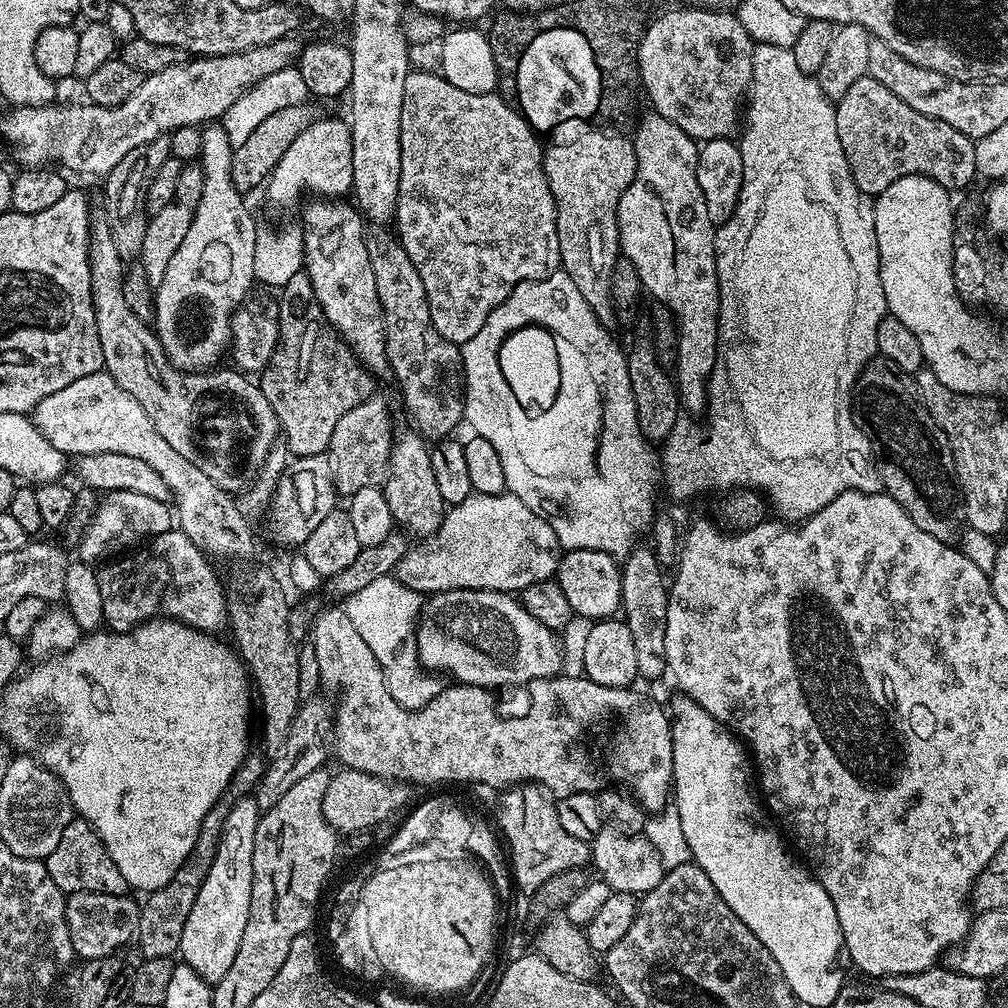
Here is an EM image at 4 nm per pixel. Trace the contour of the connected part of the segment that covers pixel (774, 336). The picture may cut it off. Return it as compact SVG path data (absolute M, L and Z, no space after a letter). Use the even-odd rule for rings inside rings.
M753 43L752 46L752 87L746 96L746 119L742 124L742 131L739 133L738 143L740 145L740 153L742 154L742 174L744 181L742 182L742 190L738 194L738 202L734 214L730 214L730 218L725 224L719 225L716 228L716 273L718 274L718 282L720 283L720 317L718 318L718 346L716 347L716 361L712 370L712 376L708 379L708 404L706 407L706 415L708 414L708 428L699 428L696 424L687 424L686 419L680 418L673 426L672 432L666 439L663 445L664 453L659 453L659 463L662 469L662 484L663 487L668 487L668 492L676 500L688 500L691 496L696 496L702 490L710 488L724 488L729 487L728 484L728 468L736 468L735 487L738 488L754 488L761 494L766 494L766 500L769 505L772 504L777 508L779 515L788 522L803 522L809 516L813 516L821 506L822 501L832 500L836 497L840 488L816 488L816 484L820 484L820 480L824 480L824 484L828 484L828 472L808 472L808 462L814 462L814 452L830 452L830 448L844 448L848 454L872 454L872 452L862 452L858 450L858 444L867 442L867 440L858 440L858 429L861 425L858 423L857 417L854 415L854 401L852 398L852 389L856 386L856 378L860 375L865 366L877 355L876 347L878 346L878 322L882 322L884 316L889 315L888 303L886 302L886 294L882 290L882 274L880 273L880 259L878 258L878 238L874 234L874 210L876 205L873 197L867 196L862 190L858 190L858 186L852 177L850 166L846 162L846 154L842 150L842 142L838 142L838 126L836 125L836 106L833 101L822 94L820 84L811 75L802 72L795 61L794 54L791 48L783 48L782 46L774 46L773 44L758 44Z

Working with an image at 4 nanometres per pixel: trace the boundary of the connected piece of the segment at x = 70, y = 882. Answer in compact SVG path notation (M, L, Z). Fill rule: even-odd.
M73 818L68 823L66 830L62 830L62 839L59 840L58 846L54 846L54 850L50 850L46 863L50 878L54 878L54 886L58 886L66 894L70 892L101 892L102 894L122 896L129 891L126 878L122 878L122 870L118 870L118 866L114 866L114 858L110 858L110 850L106 850L102 838L98 838L98 834L85 820Z

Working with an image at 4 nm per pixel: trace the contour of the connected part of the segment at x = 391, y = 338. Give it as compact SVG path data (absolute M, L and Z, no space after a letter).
M372 230L364 237L366 250L370 254L370 266L374 270L374 286L378 286L378 302L382 302L384 315L384 333L386 334L386 358L391 375L396 375L400 383L400 392L404 395L404 404L412 415L411 423L429 442L439 442L451 437L452 432L464 420L464 397L462 395L462 352L438 330L434 330L434 322L430 318L430 306L426 302L426 286L422 286L422 278L418 278L418 270L414 270L414 262L406 254L399 239L386 230Z

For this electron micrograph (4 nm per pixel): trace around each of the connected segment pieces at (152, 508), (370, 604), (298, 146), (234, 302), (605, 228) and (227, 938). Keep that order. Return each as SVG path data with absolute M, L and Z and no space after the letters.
M134 490L110 492L101 499L99 506L96 507L94 518L88 523L88 529L80 537L79 559L83 563L95 565L151 537L171 532L173 528L174 512L165 501L146 498L146 494L134 494Z
M391 574L375 579L370 586L347 597L342 604L366 646L374 650L374 658L378 658L383 668L391 696L408 711L425 708L444 687L437 675L424 672L417 654L416 625L425 603L421 593L410 590Z
M321 118L302 130L294 142L290 142L286 154L282 154L278 166L274 166L272 175L268 177L266 189L274 207L292 208L305 199L303 196L307 192L313 192L311 195L316 198L343 197L351 193L353 178L354 150L349 121Z
M208 122L203 125L200 137L202 146L198 163L204 170L202 186L202 202L198 202L198 214L194 214L194 223L186 233L182 246L178 246L174 258L170 258L170 266L166 270L166 278L154 289L156 293L156 319L154 331L162 342L162 350L166 350L168 361L185 372L203 372L211 370L225 359L232 339L232 315L244 303L253 291L254 252L258 224L252 217L250 209L244 205L245 197L236 189L232 181L232 149L226 136L226 130L220 122Z
M585 120L562 122L550 132L552 145L542 152L546 182L550 186L550 194L554 194L556 203L556 229L558 230L558 246L560 247L560 268L578 286L578 294L586 298L586 306L594 310L598 322L605 326L617 323L612 291L610 290L610 274L614 274L614 266L621 259L620 235L618 234L618 202L622 194L626 194L626 186L636 176L636 155L631 139L627 135L607 127L595 128L594 123Z
M238 799L232 806L229 817L222 827L217 854L211 863L210 872L202 882L194 908L183 927L178 956L189 964L206 982L215 986L229 972L238 946L242 946L242 934L246 930L246 918L250 918L250 894L254 882L254 830L262 810L255 799Z

